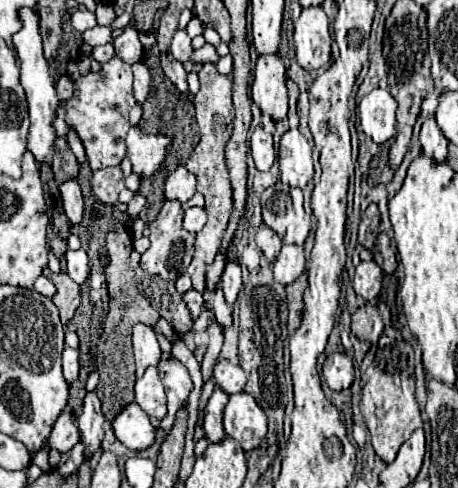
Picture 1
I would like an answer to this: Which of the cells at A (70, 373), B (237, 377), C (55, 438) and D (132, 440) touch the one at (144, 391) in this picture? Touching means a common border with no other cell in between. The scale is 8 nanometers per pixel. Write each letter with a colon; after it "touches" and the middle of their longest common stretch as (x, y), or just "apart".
A: apart
B: apart
C: apart
D: touches (144, 412)

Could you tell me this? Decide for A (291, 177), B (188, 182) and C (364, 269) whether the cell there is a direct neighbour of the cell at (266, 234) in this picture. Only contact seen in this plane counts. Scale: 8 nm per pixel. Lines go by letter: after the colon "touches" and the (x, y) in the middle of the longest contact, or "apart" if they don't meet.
A: apart
B: apart
C: apart

